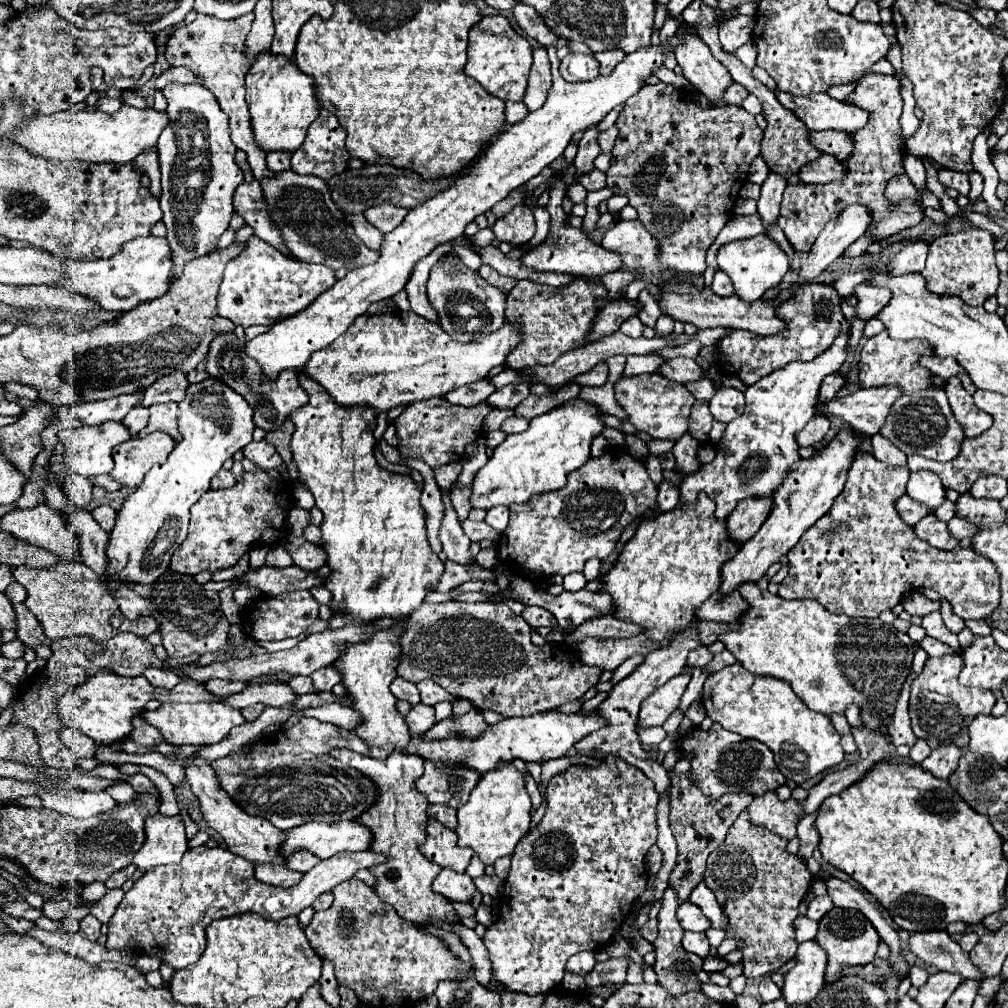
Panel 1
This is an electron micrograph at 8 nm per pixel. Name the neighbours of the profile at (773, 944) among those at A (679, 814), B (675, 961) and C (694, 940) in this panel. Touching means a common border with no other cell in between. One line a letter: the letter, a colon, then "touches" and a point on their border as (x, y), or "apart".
A: touches (718, 845)
B: apart
C: apart

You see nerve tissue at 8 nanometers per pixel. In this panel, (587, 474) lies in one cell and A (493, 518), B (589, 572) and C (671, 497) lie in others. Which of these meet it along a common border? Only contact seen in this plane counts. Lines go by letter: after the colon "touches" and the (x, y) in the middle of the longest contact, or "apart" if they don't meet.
A: touches (508, 521)
B: touches (589, 559)
C: touches (656, 501)

